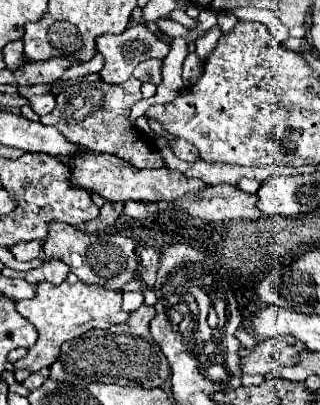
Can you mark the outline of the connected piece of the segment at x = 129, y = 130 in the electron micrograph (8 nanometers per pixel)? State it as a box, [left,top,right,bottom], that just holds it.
[40,78,166,168]

